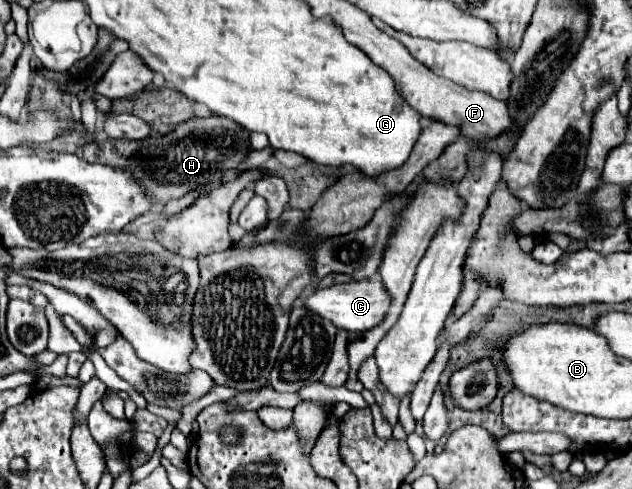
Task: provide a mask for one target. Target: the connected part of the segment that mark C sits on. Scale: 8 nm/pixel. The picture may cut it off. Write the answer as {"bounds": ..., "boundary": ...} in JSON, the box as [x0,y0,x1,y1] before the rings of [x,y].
{"bounds":[305,278,391,334],"boundary":[[[381,278],[337,284],[331,288],[315,290],[305,298],[305,304],[311,310],[321,314],[323,318],[329,318],[337,328],[351,330],[351,334],[365,334],[367,330],[373,330],[375,326],[379,326],[387,316],[389,302],[391,302],[391,296],[389,296],[387,288],[383,286]]]}

